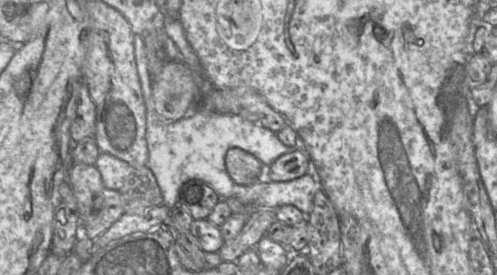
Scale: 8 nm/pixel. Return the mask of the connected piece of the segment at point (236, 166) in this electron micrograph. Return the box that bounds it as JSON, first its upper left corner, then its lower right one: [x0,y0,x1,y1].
[225,148,270,185]

